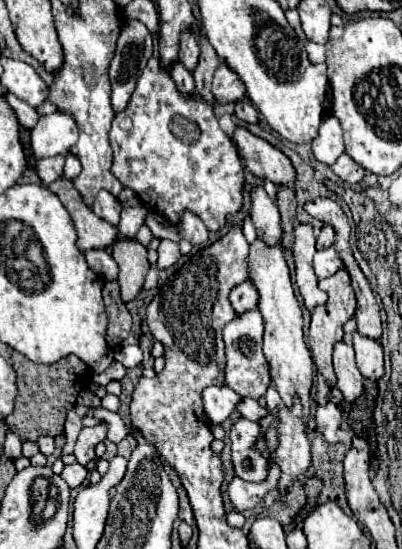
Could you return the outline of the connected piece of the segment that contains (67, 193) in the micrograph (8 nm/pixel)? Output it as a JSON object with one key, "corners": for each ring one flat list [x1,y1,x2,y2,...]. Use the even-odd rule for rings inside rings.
{"corners":[[58,179,54,185,48,187,52,193,56,193,74,219,76,231,78,231,78,249,90,251,90,249,106,249,118,239,118,227,108,223,106,219,94,215,94,211,84,205,80,193,74,189,72,181]]}

